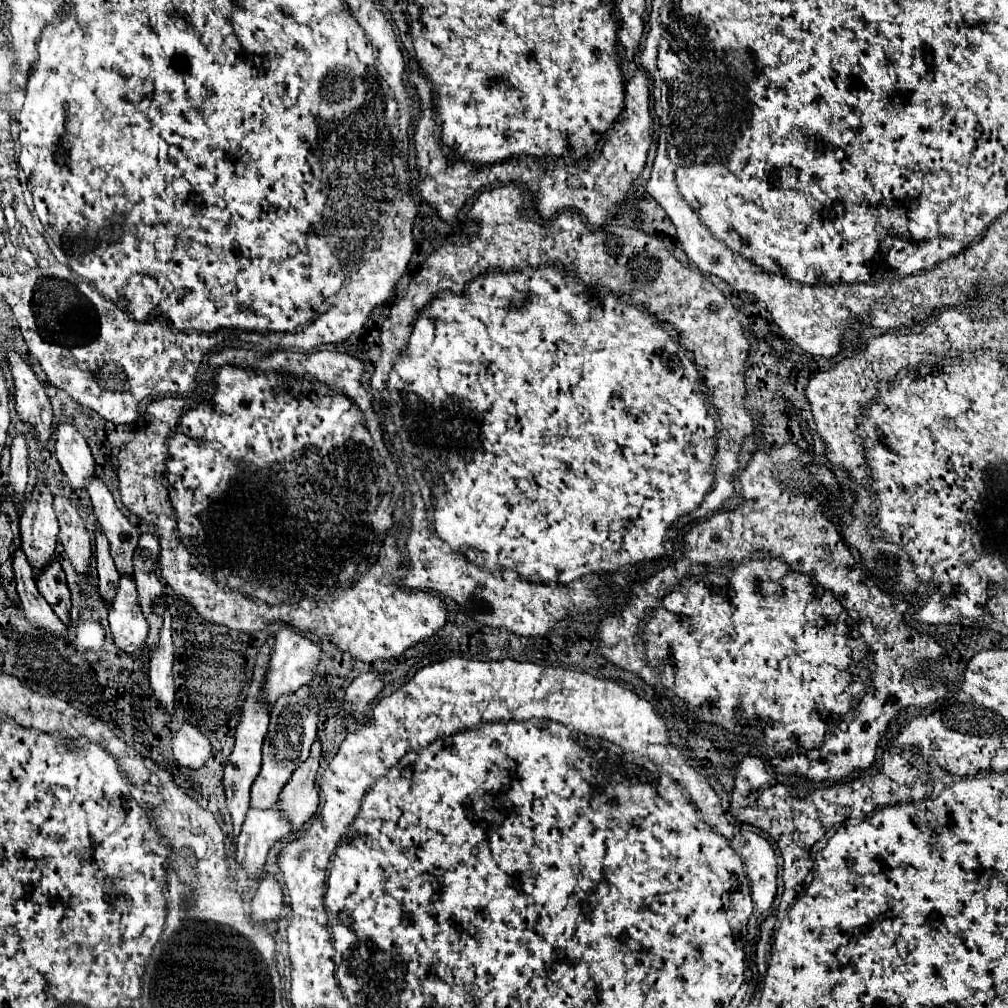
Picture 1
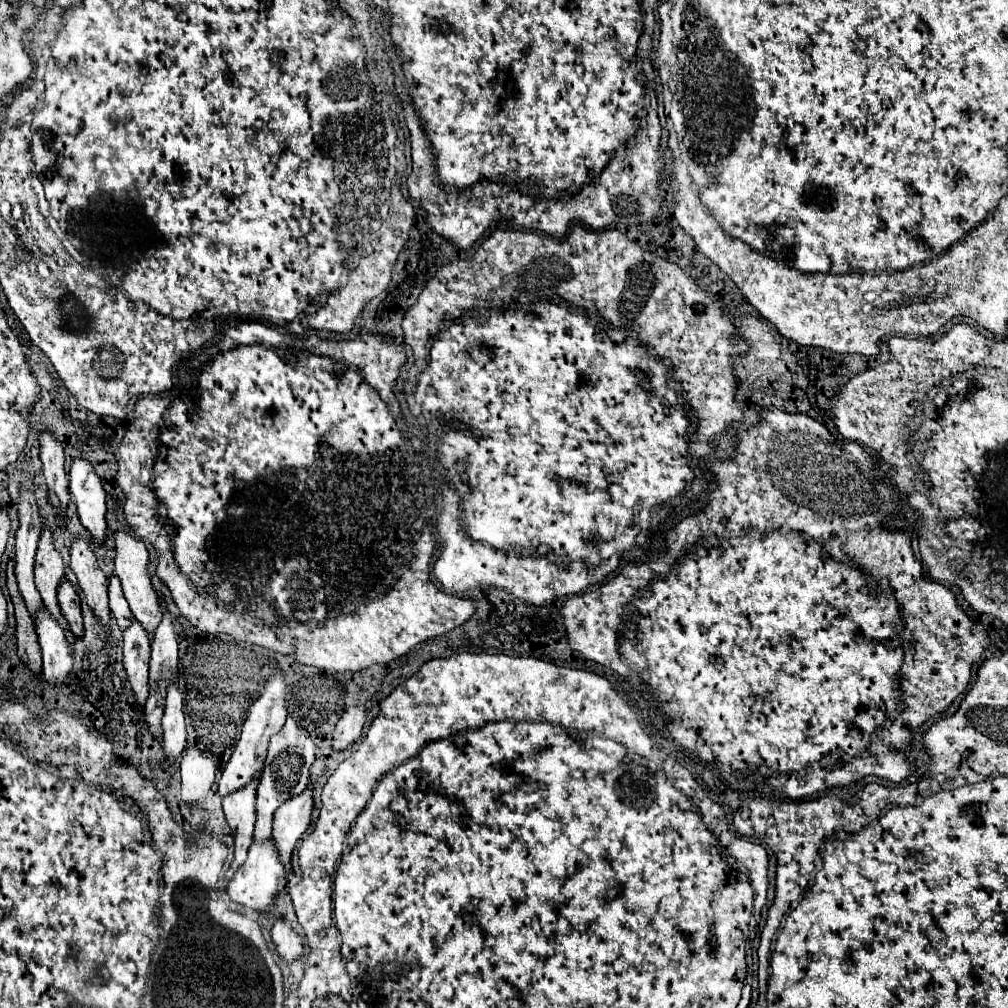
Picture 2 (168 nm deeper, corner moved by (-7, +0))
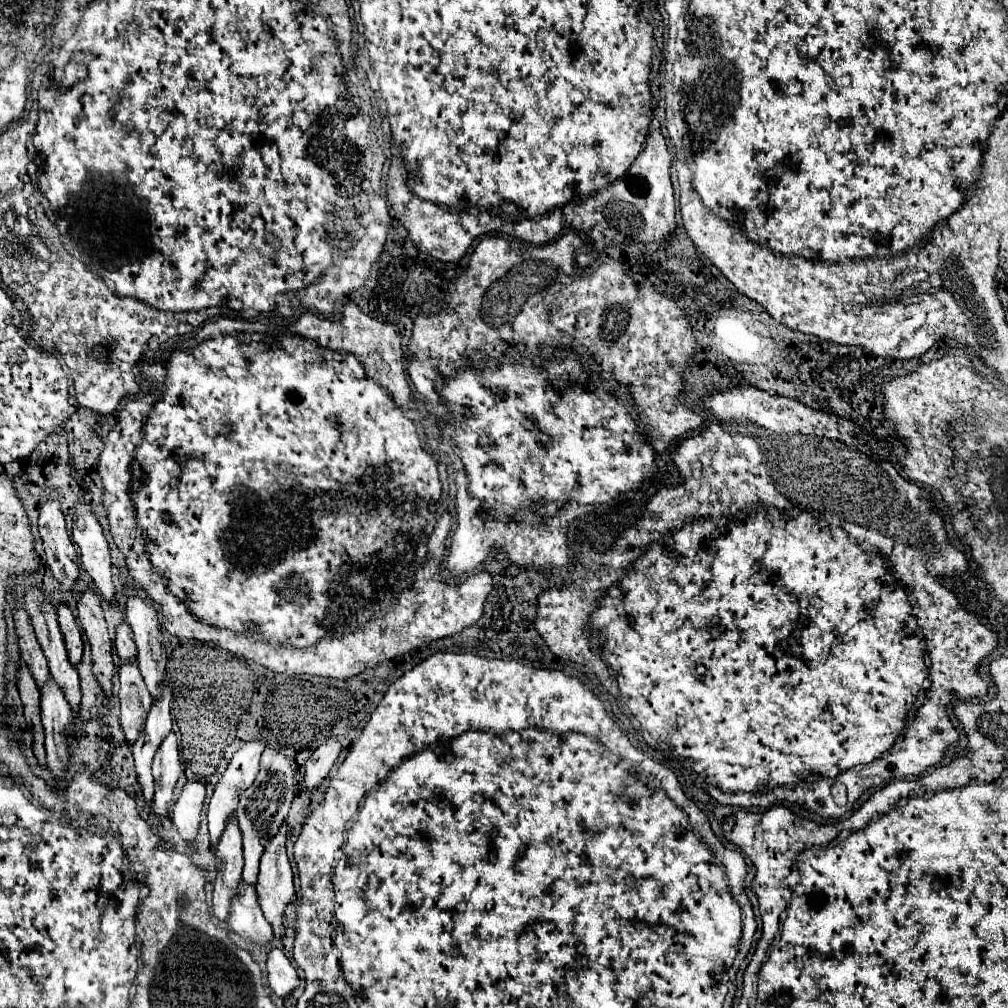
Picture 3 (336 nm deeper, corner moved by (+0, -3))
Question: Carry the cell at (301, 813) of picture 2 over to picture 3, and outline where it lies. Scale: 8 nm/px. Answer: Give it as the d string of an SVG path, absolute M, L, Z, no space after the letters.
M282 824L280 832L268 842L268 848L266 848L266 852L264 852L262 860L260 860L260 876L258 876L258 882L256 882L258 904L260 904L262 912L264 912L264 918L272 924L276 938L284 938L284 934L286 934L284 910L286 910L288 904L296 902L294 884L292 884L292 868L290 868L290 862L288 862L288 856L286 856L286 848L284 848L286 834L288 834L288 826Z

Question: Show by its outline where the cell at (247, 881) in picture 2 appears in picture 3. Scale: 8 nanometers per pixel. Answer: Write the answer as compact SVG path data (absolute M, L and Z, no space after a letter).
M240 884L240 894L236 894L236 900L232 900L232 916L228 918L228 928L242 938L248 938L256 946L266 946L274 938L272 926L260 912L254 886Z

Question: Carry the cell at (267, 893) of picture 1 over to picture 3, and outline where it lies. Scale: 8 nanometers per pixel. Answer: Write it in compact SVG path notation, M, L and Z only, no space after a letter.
M272 948L268 952L268 986L274 992L274 996L290 996L298 988L298 984L300 978L290 960L284 956L280 948Z

